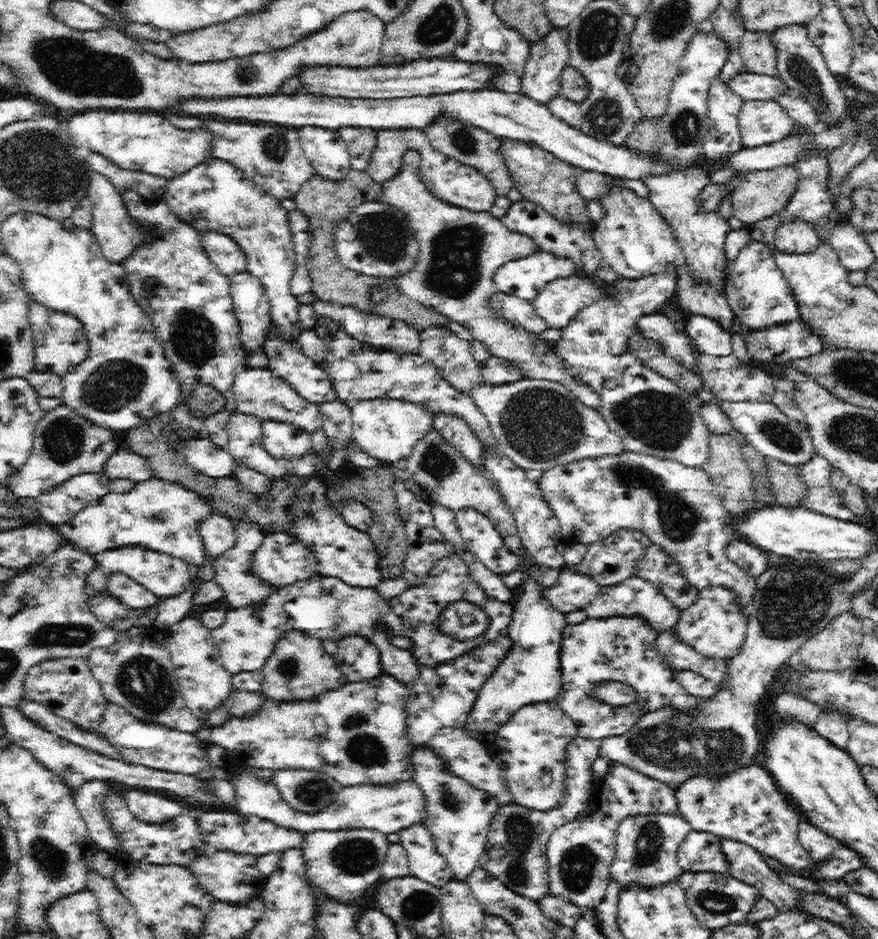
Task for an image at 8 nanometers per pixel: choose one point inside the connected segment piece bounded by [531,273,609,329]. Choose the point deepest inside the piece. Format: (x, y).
(561, 299)

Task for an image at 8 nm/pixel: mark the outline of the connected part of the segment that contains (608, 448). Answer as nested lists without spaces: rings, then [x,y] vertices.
[[[523,379],[504,385],[484,384],[471,388],[468,395],[476,407],[487,417],[492,426],[492,435],[500,442],[500,451],[514,464],[525,470],[549,471],[558,465],[570,464],[582,459],[593,459],[626,452],[624,440],[613,432],[604,417],[596,409],[585,406],[572,392],[559,383],[550,380]]]

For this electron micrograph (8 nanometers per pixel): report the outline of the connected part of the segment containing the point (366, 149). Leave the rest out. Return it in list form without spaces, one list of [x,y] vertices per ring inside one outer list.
[[[370,127],[337,128],[339,135],[346,141],[349,150],[351,169],[365,171],[376,146],[377,129]]]

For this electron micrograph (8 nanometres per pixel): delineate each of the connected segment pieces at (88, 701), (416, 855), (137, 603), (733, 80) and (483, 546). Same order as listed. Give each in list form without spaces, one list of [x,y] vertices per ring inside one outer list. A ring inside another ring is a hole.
[[[84,657],[50,658],[35,664],[25,676],[23,689],[26,698],[48,707],[52,714],[61,716],[88,732],[97,732],[104,708],[108,708],[110,704]]]
[[[424,822],[412,825],[398,833],[399,844],[406,849],[411,875],[426,884],[444,887],[455,881],[454,872],[441,856],[432,840],[432,833]]]
[[[107,572],[106,592],[132,609],[146,610],[155,606],[159,597],[126,576],[123,572]]]
[[[746,70],[730,76],[728,87],[741,99],[746,100],[773,100],[781,93],[791,93],[790,88],[780,77],[766,76],[747,72]]]
[[[474,508],[461,509],[455,514],[455,522],[465,545],[492,572],[502,575],[523,568],[523,560],[508,550],[504,539],[484,514]]]

